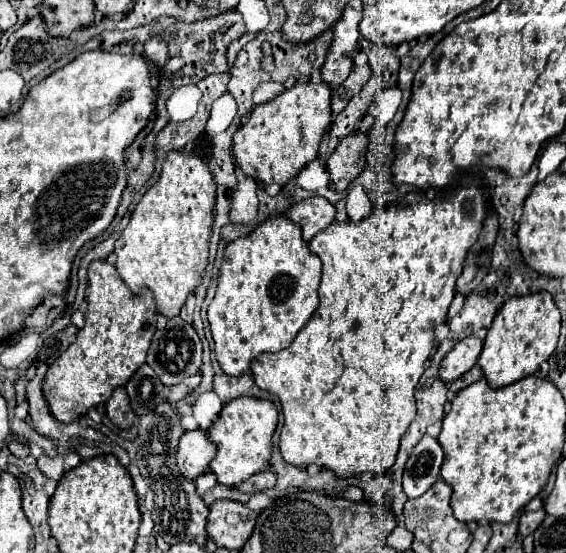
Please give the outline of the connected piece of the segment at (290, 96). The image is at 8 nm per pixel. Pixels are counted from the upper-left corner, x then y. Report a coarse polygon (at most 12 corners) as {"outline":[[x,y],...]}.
{"outline":[[295,82],[233,136],[247,176],[285,186],[331,126],[331,86]]}

